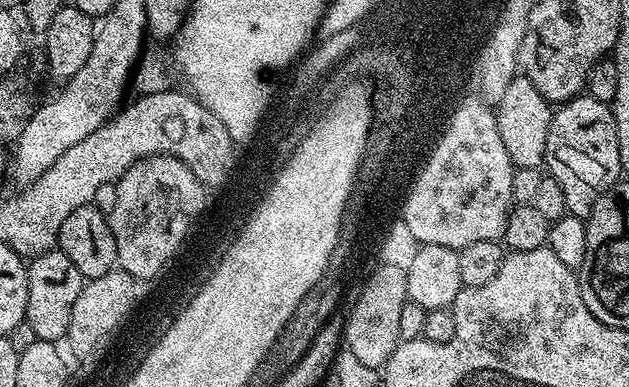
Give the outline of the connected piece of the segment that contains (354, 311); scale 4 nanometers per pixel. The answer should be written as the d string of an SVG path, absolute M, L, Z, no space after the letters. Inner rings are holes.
M386 268L384 272L379 272L369 288L366 288L365 295L360 302L355 302L348 309L349 317L343 320L343 344L346 349L355 354L364 366L373 369L380 369L391 358L391 354L401 343L399 334L399 314L403 311L403 306L409 300L409 291L407 290L407 279L401 275L401 272L395 268Z

